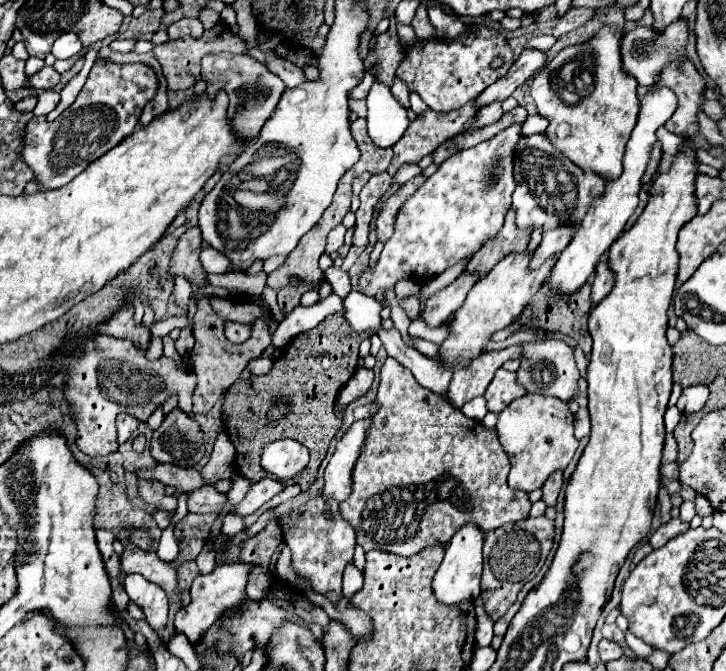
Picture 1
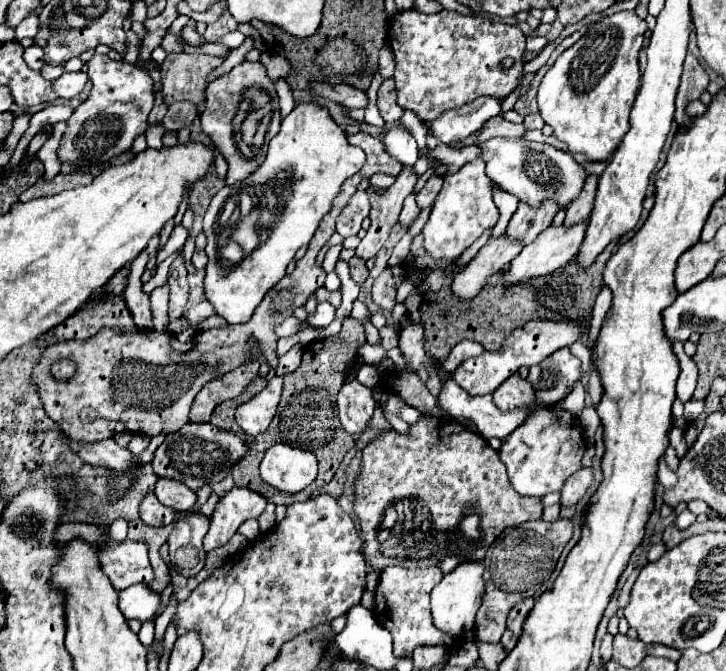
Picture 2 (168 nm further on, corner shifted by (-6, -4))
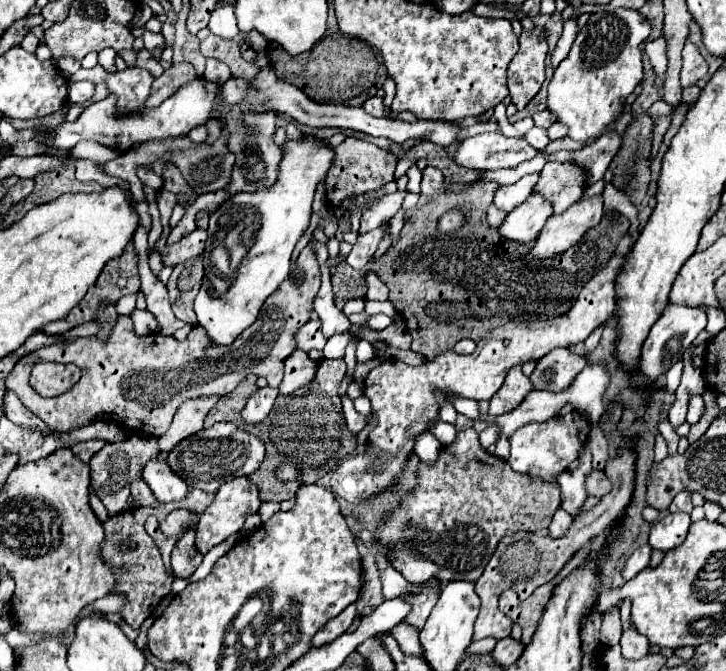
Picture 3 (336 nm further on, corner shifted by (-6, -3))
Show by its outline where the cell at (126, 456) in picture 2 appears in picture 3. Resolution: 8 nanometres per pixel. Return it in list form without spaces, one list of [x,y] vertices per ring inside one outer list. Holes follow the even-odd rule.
[[[6,389],[6,395],[4,395],[4,415],[10,419],[10,421],[14,421],[14,423],[22,423],[22,425],[28,425],[28,427],[42,427],[44,431],[50,431],[38,417],[34,417],[24,405],[22,405],[22,401],[12,393],[12,391],[8,391]]]

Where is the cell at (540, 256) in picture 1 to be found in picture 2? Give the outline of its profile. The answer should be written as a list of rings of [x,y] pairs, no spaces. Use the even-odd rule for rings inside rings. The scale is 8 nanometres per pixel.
[[[590,174],[580,196],[566,208],[566,218],[564,218],[564,226],[576,226],[578,222],[584,222],[594,206],[594,196],[596,196],[596,186],[598,186],[598,176]]]

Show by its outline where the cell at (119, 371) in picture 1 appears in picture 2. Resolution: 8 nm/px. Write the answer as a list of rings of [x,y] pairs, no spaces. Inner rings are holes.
[[[358,132],[348,136],[348,142],[360,146],[366,152],[364,168],[344,182],[338,198],[332,204],[332,210],[326,214],[326,220],[318,226],[318,232],[310,240],[306,254],[296,262],[294,272],[288,274],[282,282],[278,282],[278,286],[274,286],[268,292],[266,300],[260,302],[250,322],[200,332],[192,338],[192,342],[186,344],[178,342],[176,336],[168,332],[160,334],[154,330],[134,330],[128,334],[116,334],[110,328],[100,330],[96,336],[88,340],[58,342],[44,352],[40,364],[34,368],[34,382],[40,390],[46,414],[54,422],[58,422],[72,440],[80,444],[102,442],[114,438],[118,432],[128,430],[148,436],[156,436],[160,432],[170,434],[180,430],[188,422],[190,406],[200,388],[208,380],[222,376],[228,370],[252,360],[244,350],[244,344],[250,334],[254,334],[260,340],[264,358],[272,368],[276,368],[278,338],[272,326],[282,322],[282,318],[288,318],[294,312],[294,308],[302,306],[316,288],[324,286],[326,272],[316,264],[316,256],[320,248],[326,244],[326,240],[336,232],[336,218],[354,196],[356,186],[362,180],[368,180],[374,172],[384,172],[392,176],[398,176],[402,172],[402,164],[384,152],[380,138],[374,138],[366,132]],[[60,360],[72,360],[76,364],[76,372],[72,378],[56,380],[52,376],[50,368]]]

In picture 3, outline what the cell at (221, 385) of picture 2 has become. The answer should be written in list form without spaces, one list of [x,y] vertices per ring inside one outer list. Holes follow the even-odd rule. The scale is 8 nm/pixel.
[[[200,397],[200,399],[186,401],[178,409],[170,429],[162,437],[158,437],[160,453],[170,453],[170,449],[174,449],[174,445],[178,445],[178,441],[198,433],[202,429],[204,417],[216,405],[216,401],[218,401],[218,397]]]

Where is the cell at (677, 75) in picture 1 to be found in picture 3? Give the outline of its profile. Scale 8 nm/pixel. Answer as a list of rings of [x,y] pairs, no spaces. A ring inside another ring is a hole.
[[[686,41],[682,49],[682,77],[680,77],[682,87],[696,85],[696,81],[706,77],[706,73],[708,73],[708,63],[704,61],[696,45]]]

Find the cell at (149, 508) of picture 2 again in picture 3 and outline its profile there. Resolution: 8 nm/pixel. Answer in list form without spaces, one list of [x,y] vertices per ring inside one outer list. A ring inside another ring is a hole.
[[[134,479],[132,485],[130,485],[130,493],[132,493],[132,499],[136,503],[140,503],[142,507],[146,505],[156,505],[158,501],[154,501],[154,495],[150,493],[150,487],[142,481],[142,479]]]

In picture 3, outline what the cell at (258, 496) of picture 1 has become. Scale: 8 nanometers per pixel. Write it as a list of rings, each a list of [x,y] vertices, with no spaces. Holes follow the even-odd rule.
[[[236,477],[232,481],[228,481],[226,485],[222,485],[216,491],[214,501],[206,507],[204,513],[200,513],[200,519],[196,523],[196,549],[206,555],[214,545],[226,541],[230,535],[238,533],[246,521],[248,515],[256,513],[260,507],[260,497],[258,497],[258,489],[252,485],[252,481],[248,477]]]

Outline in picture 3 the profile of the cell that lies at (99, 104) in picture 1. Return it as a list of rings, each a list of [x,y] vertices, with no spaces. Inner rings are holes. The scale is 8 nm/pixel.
[[[96,65],[92,69],[78,69],[70,75],[70,81],[72,77],[76,77],[78,81],[88,79],[96,85],[106,83],[108,91],[118,97],[118,107],[126,111],[140,111],[144,107],[154,81],[154,77],[146,69],[128,67],[118,73],[108,73],[102,65]]]

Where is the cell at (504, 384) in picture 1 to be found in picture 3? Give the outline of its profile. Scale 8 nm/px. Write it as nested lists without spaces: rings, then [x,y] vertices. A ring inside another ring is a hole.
[[[514,365],[506,379],[504,385],[498,389],[498,393],[490,399],[490,407],[488,413],[490,415],[502,415],[502,413],[510,413],[512,409],[516,409],[524,397],[532,391],[534,387],[530,385],[530,379],[522,373],[520,365]]]

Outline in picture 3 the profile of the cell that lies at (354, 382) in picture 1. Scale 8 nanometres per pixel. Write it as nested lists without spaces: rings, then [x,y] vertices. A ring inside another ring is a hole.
[[[348,397],[342,399],[342,407],[344,407],[344,417],[346,417],[348,431],[352,431],[352,433],[360,433],[360,431],[366,427],[366,423],[368,423],[366,417],[360,415],[360,413],[354,409],[354,403],[352,403]]]

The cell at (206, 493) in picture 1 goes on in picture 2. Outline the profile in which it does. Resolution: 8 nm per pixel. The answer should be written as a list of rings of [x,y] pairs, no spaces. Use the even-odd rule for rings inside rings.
[[[158,478],[154,494],[164,506],[170,506],[174,510],[184,510],[184,512],[192,510],[198,500],[194,490],[182,486],[176,480],[170,480],[170,478]]]

